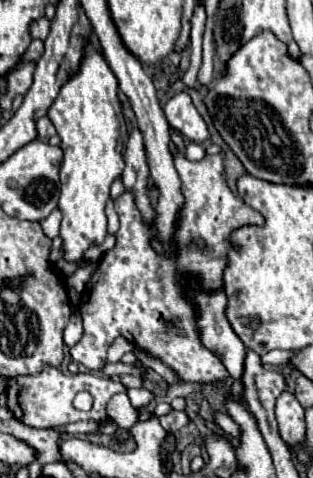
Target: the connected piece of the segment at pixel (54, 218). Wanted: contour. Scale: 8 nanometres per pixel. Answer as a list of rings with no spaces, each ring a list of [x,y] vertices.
[[[53,210],[53,212],[51,212],[45,220],[41,220],[39,224],[41,224],[41,228],[43,228],[43,232],[45,232],[45,236],[47,236],[47,238],[55,238],[55,236],[59,234],[61,212],[59,212],[59,210]]]

